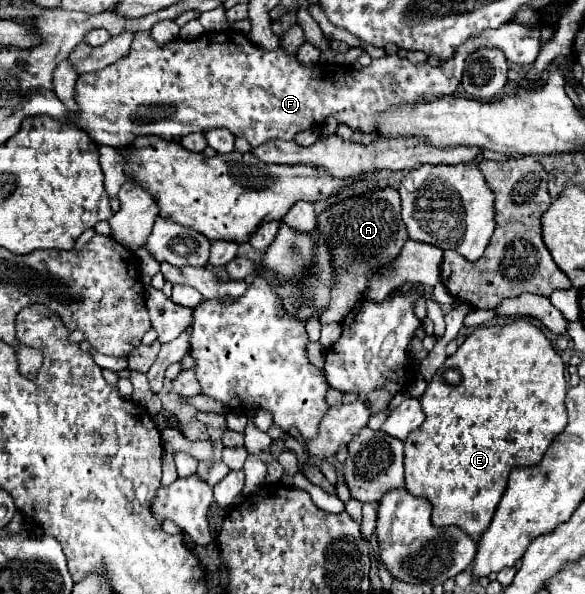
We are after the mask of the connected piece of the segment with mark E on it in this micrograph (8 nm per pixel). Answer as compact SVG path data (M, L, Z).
M517 318L505 326L483 326L477 328L473 334L469 334L465 338L465 342L457 348L457 352L453 356L449 356L443 366L435 372L433 380L429 382L427 390L423 392L421 406L425 412L425 422L413 430L407 440L405 440L405 488L409 490L409 494L413 496L425 496L431 504L433 504L433 524L435 526L451 526L457 524L461 526L467 534L471 536L481 536L495 514L495 508L507 488L507 478L513 466L533 466L543 458L543 452L549 448L551 440L567 426L567 410L565 410L565 394L567 394L567 380L565 380L565 362L561 360L561 356L553 350L551 342L545 338L543 330L533 326L531 322Z

